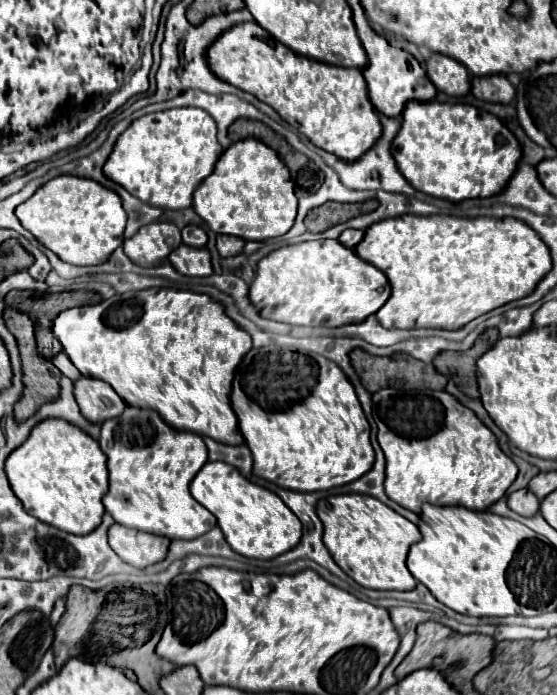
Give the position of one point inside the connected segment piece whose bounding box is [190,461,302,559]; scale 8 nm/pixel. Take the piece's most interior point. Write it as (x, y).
(255, 522)

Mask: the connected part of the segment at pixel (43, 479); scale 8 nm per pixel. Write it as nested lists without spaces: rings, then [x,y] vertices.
[[[64,419],[40,421],[28,439],[8,455],[4,471],[14,495],[36,519],[74,535],[86,535],[100,525],[102,495],[108,489],[106,457],[98,441],[76,425]]]

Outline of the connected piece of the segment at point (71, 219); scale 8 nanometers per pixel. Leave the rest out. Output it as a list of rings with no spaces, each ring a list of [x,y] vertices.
[[[60,175],[44,183],[36,193],[16,207],[16,217],[20,219],[22,227],[28,229],[46,249],[54,251],[62,261],[72,265],[96,265],[102,263],[112,255],[116,247],[124,241],[124,227],[126,227],[126,211],[122,207],[122,199],[116,191],[102,187],[100,183],[76,175]]]

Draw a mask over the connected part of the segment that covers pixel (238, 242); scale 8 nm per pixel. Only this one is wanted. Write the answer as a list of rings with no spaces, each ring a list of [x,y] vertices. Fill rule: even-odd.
[[[218,235],[218,253],[222,255],[222,257],[234,257],[234,255],[238,255],[238,253],[242,253],[242,249],[244,249],[244,239],[240,239],[240,237],[228,237],[228,235]]]

